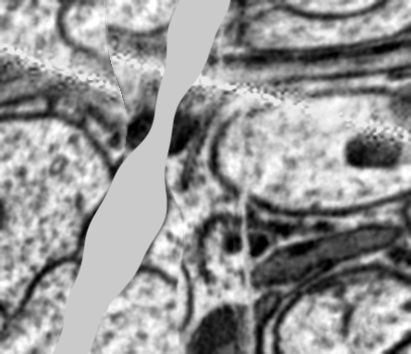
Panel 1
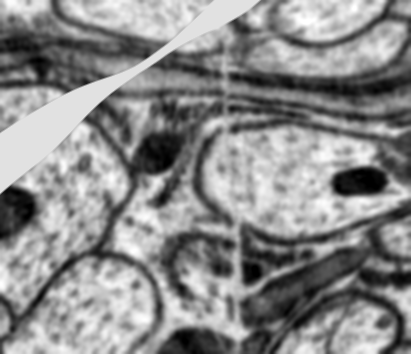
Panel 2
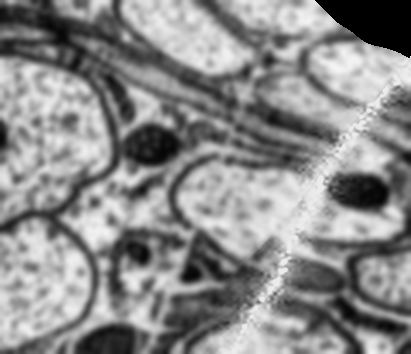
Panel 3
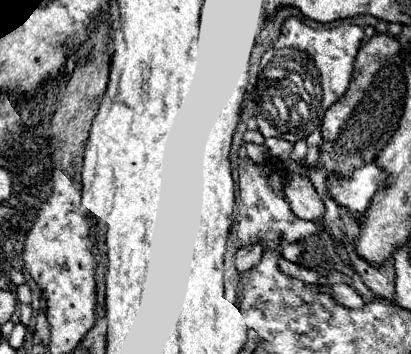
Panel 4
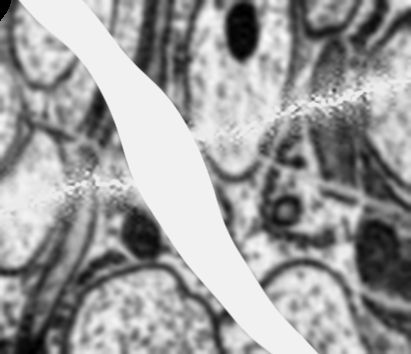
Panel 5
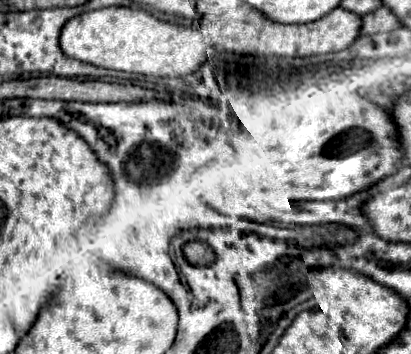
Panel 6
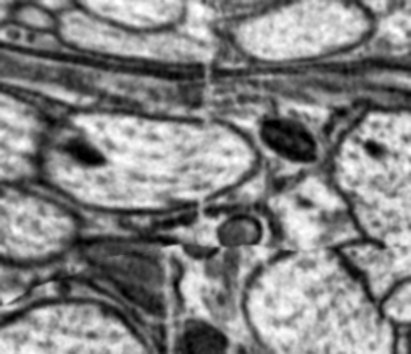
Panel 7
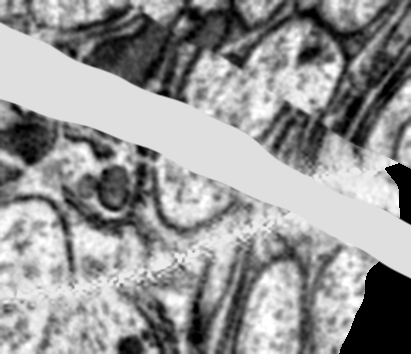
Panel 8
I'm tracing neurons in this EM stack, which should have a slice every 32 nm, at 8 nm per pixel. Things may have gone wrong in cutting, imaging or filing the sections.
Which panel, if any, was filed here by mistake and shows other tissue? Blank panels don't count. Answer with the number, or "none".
4

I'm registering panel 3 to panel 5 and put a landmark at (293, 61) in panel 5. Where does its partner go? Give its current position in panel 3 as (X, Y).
(322, 241)

